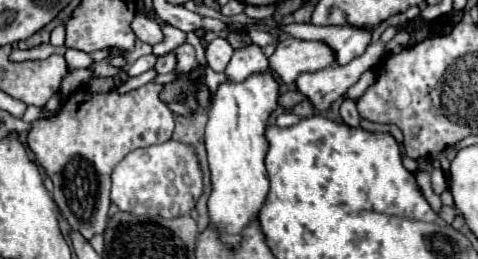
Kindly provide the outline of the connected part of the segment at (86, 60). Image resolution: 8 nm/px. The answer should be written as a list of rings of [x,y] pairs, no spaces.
[[[66,50],[64,58],[66,58],[66,64],[68,64],[70,70],[74,70],[74,68],[88,68],[92,64],[92,58],[88,54],[82,54],[80,50]]]

